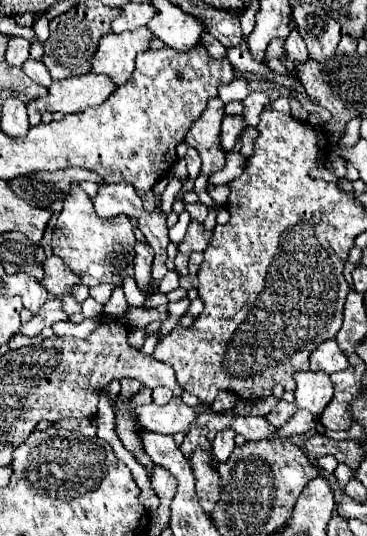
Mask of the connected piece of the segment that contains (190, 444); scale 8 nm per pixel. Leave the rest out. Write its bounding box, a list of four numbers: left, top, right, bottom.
[180,425,212,457]

